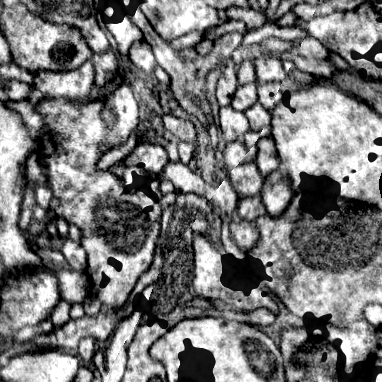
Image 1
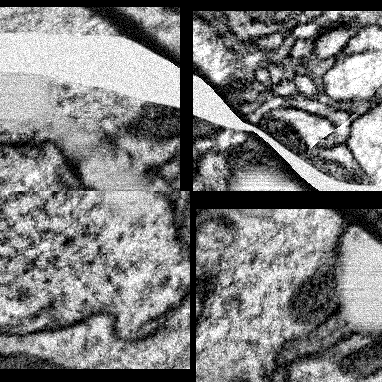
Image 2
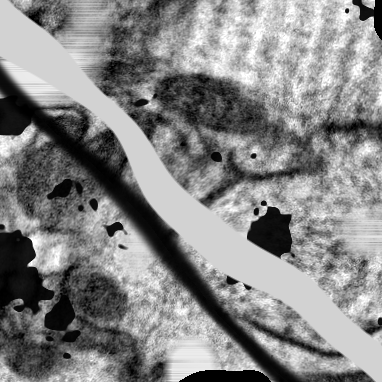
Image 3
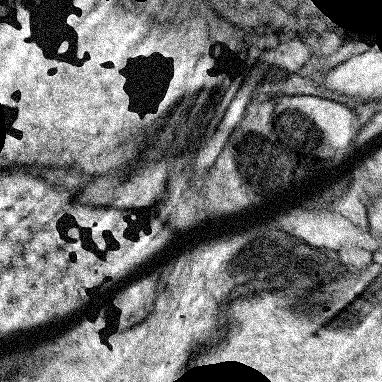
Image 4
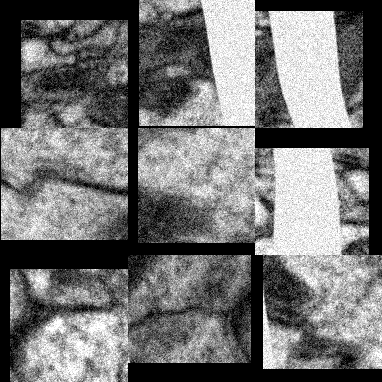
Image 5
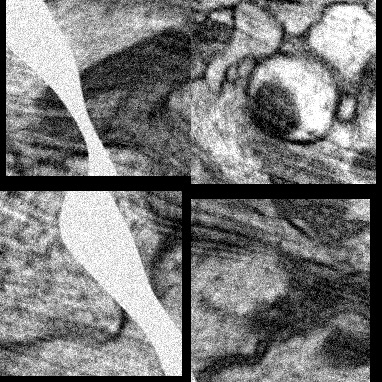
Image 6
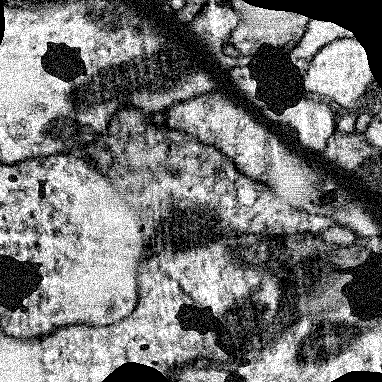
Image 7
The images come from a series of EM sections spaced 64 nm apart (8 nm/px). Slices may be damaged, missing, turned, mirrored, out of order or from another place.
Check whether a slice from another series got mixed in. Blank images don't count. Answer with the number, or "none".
1

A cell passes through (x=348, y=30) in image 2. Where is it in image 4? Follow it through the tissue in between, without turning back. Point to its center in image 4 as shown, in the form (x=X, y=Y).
(x=328, y=45)

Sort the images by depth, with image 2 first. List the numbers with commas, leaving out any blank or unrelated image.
2, 3, 4, 5, 6, 7

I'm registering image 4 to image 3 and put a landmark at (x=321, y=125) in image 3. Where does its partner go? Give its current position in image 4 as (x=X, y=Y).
(x=78, y=163)

